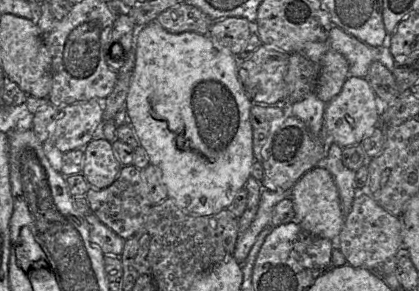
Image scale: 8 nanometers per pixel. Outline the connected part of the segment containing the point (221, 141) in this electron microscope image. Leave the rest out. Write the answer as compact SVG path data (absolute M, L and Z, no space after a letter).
M156 21L150 22L143 28L138 27L136 34L136 62L132 72L129 91L125 101L125 110L128 123L138 137L140 145L146 151L150 164L157 166L162 171L162 183L167 189L168 198L182 210L193 215L212 215L227 209L236 194L245 187L252 173L254 163L253 131L250 122L250 110L253 102L248 97L245 86L238 75L235 56L214 38L195 32L170 33L162 28Z

